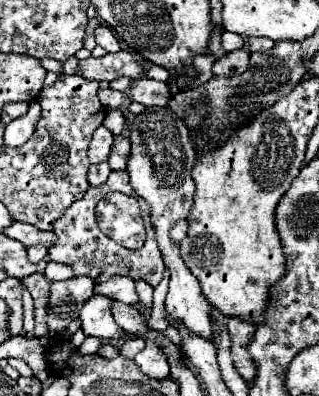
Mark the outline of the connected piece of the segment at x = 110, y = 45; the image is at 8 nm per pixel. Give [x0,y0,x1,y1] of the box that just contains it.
[94,24,122,52]

